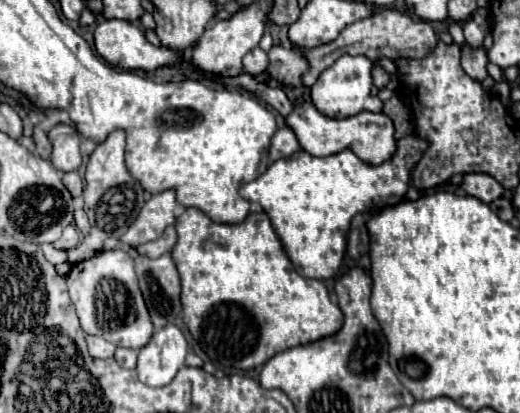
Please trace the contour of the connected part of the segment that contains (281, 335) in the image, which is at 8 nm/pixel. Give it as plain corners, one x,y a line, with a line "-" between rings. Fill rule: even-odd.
190,207
178,217
176,231
178,243
172,249
172,259
182,281
182,317
190,335
212,361
222,367
248,371
264,365
280,351
314,343
340,331
344,315
340,307
330,301
325,283
294,271
266,213
250,213
244,223
220,225
202,211

